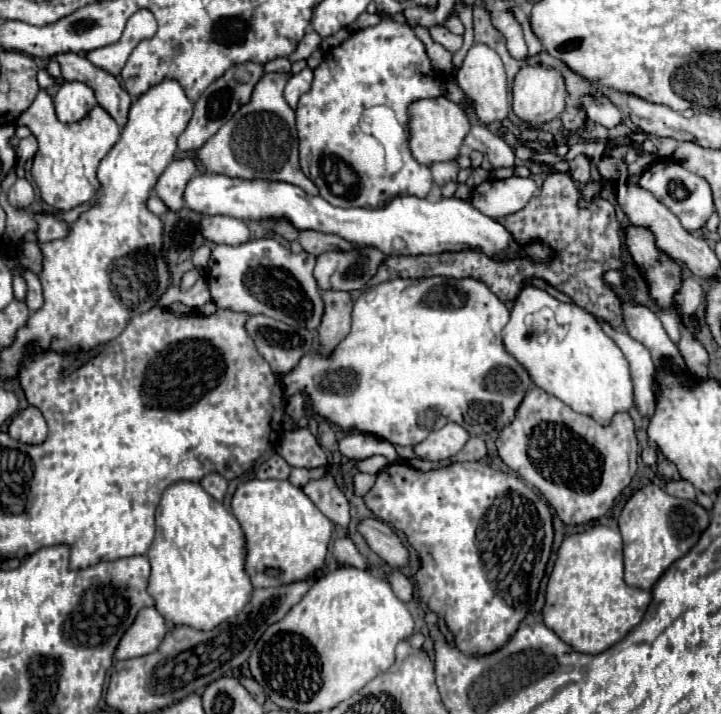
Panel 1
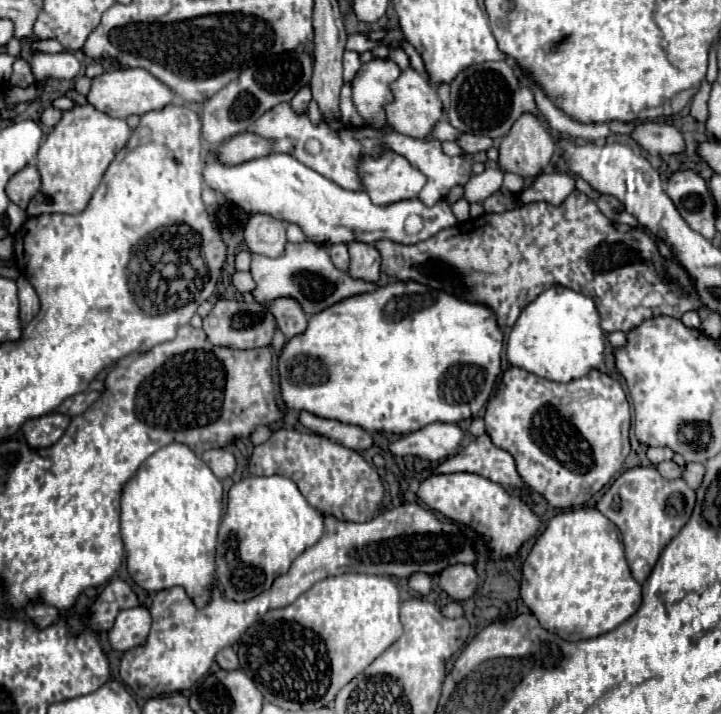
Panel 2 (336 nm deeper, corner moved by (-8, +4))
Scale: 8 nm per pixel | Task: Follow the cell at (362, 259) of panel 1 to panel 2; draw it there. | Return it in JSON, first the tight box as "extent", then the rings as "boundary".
{"extent":[329,244,349,270],"boundary":[[[333,244],[329,248],[331,260],[339,270],[347,270],[349,268],[349,252],[347,252],[347,244]]]}

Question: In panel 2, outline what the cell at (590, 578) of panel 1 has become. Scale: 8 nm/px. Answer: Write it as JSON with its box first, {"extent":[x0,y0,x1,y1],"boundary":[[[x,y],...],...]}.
{"extent":[519,508,641,640],"boundary":[[[597,508],[561,512],[547,522],[547,528],[537,538],[535,546],[523,562],[519,584],[521,600],[545,630],[557,634],[563,640],[585,640],[613,630],[635,614],[641,604],[641,584],[631,576],[619,534],[619,528]]]}

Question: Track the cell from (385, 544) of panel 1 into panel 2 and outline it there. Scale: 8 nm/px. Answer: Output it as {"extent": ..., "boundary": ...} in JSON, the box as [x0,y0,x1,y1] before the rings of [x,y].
{"extent":[437,564,477,602],"boundary":[[[457,564],[457,566],[449,566],[445,568],[439,576],[437,576],[441,588],[451,596],[455,598],[457,602],[463,602],[463,600],[469,600],[473,594],[475,594],[475,588],[477,588],[477,572],[473,566],[463,566],[463,564]]]}

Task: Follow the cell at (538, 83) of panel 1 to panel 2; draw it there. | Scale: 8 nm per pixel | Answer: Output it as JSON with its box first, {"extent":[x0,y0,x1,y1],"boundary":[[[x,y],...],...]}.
{"extent":[499,114,555,178],"boundary":[[[523,114],[499,144],[499,168],[521,178],[533,178],[549,164],[553,150],[555,138],[541,126],[541,120]]]}

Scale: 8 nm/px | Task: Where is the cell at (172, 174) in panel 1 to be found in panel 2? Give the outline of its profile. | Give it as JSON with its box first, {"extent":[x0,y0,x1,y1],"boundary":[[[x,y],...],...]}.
{"extent":[215,132,273,164],"boundary":[[[243,132],[239,136],[233,136],[227,140],[227,144],[215,148],[217,156],[225,164],[241,164],[247,160],[253,160],[255,156],[267,156],[273,152],[273,142],[261,138],[253,132]]]}

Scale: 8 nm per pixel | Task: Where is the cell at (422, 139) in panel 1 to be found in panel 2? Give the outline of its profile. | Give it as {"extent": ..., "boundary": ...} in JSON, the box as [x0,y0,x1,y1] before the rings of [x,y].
{"extent":[385,68,443,138],"boundary":[[[405,68],[401,70],[401,76],[395,82],[391,82],[391,92],[393,92],[393,102],[387,104],[385,108],[387,124],[399,134],[405,134],[411,138],[427,138],[435,122],[443,118],[443,104],[437,96],[435,86],[431,86],[417,70]]]}

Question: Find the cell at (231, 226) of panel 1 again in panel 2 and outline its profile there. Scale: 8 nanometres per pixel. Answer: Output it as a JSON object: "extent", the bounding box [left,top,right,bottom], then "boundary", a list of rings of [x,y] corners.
{"extent":[245,214,285,258],"boundary":[[[255,214],[245,226],[245,242],[253,254],[277,258],[285,252],[285,222],[273,216]]]}

